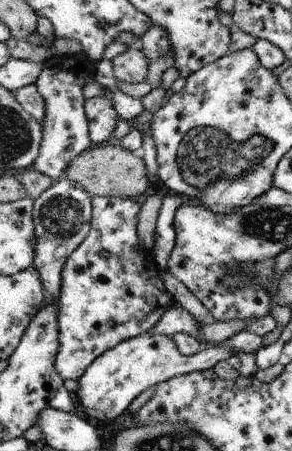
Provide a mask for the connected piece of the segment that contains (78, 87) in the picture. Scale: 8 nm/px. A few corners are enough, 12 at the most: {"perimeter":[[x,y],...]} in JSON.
{"perimeter":[[48,64],[35,167],[56,181],[92,145],[78,69]]}

